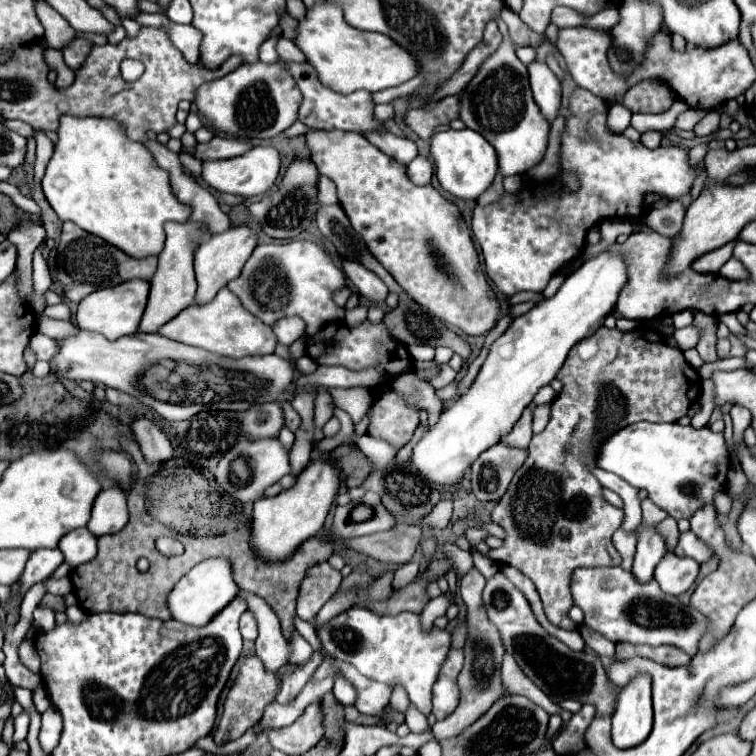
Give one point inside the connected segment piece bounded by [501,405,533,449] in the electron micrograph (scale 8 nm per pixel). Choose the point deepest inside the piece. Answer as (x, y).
(520, 435)

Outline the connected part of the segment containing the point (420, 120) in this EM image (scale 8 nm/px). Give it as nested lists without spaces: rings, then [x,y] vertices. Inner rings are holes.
[[[451,95],[441,101],[429,103],[421,109],[409,109],[405,115],[405,123],[421,139],[429,141],[437,125],[449,125],[457,117],[459,117],[459,97]]]

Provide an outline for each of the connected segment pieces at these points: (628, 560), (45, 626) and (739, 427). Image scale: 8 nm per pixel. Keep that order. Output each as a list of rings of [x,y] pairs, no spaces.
[[[617,529],[615,535],[613,535],[613,543],[621,551],[621,555],[623,555],[621,567],[631,571],[631,563],[633,563],[633,555],[635,555],[635,545],[637,545],[637,533],[635,531],[627,533],[623,529]]]
[[[37,607],[37,623],[33,623],[37,631],[51,631],[55,627],[55,613],[53,611],[43,611],[41,607]]]
[[[731,407],[731,419],[733,419],[733,439],[737,447],[743,441],[743,431],[751,425],[751,413],[743,407]]]

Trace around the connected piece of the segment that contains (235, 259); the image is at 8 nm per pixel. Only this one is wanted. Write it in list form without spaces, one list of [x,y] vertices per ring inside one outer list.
[[[237,225],[223,233],[211,235],[207,241],[203,241],[199,245],[199,249],[195,253],[195,275],[197,275],[197,283],[199,283],[195,303],[211,301],[221,287],[225,287],[231,279],[235,279],[239,275],[245,261],[251,257],[253,249],[257,247],[257,239],[259,239],[259,235],[255,229],[251,229],[249,225]]]

